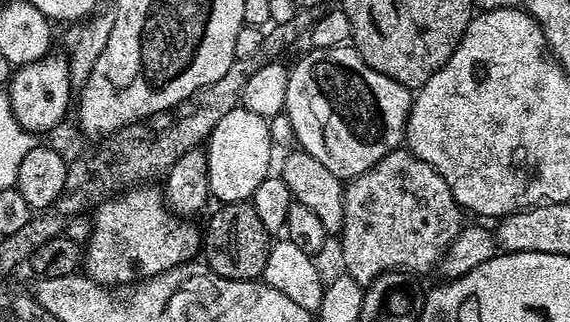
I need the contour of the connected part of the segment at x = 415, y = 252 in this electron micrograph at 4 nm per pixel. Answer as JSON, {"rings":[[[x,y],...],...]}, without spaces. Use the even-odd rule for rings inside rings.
{"rings":[[[407,149],[386,153],[378,165],[366,169],[356,179],[347,180],[344,189],[344,225],[340,230],[340,255],[344,258],[343,270],[354,281],[367,285],[388,271],[407,271],[419,277],[427,271],[435,272],[448,246],[456,240],[462,226],[462,208],[454,201],[450,185],[426,161]]]}

